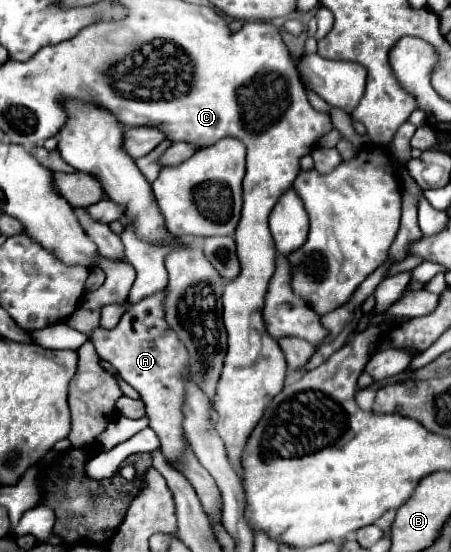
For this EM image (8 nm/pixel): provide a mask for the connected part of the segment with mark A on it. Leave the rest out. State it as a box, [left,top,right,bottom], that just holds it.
[88,292,188,464]

